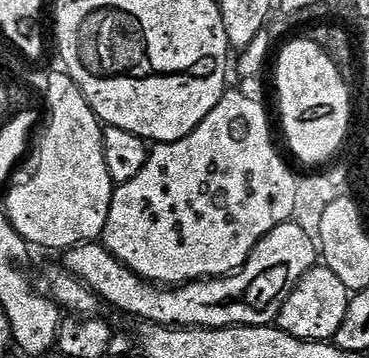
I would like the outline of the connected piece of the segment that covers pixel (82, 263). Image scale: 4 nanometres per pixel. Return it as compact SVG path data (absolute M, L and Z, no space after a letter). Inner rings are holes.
M288 221L277 225L249 253L245 265L230 275L220 275L217 279L201 279L182 285L156 285L148 283L137 273L133 273L113 253L109 253L102 242L83 243L66 252L66 270L76 275L80 281L98 295L104 304L109 303L127 315L136 315L143 323L159 323L162 327L269 327L278 320L281 305L293 293L293 289L317 265L317 243L312 235L305 233L301 225Z

